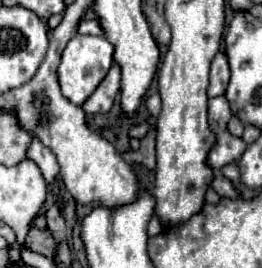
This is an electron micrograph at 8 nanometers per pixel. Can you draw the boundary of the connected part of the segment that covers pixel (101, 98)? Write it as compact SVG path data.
M112 64L110 72L100 82L96 92L88 98L88 102L84 102L82 110L86 114L106 114L112 108L118 92L120 92L120 66Z

